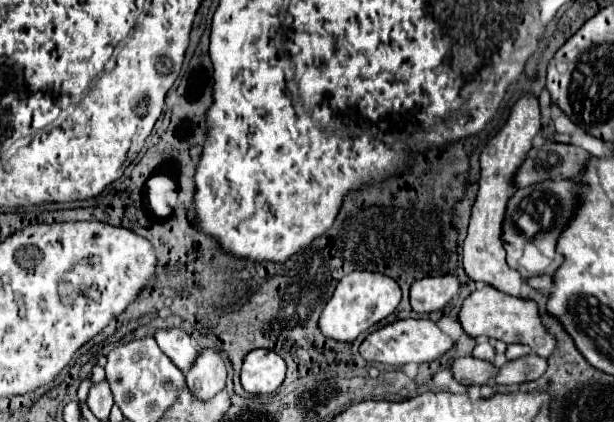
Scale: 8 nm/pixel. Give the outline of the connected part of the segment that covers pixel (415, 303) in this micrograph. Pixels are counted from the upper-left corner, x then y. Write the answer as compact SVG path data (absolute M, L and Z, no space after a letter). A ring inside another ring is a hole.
M453 274L421 278L411 286L411 306L415 312L429 314L435 310L443 310L447 302L457 294L459 280Z

